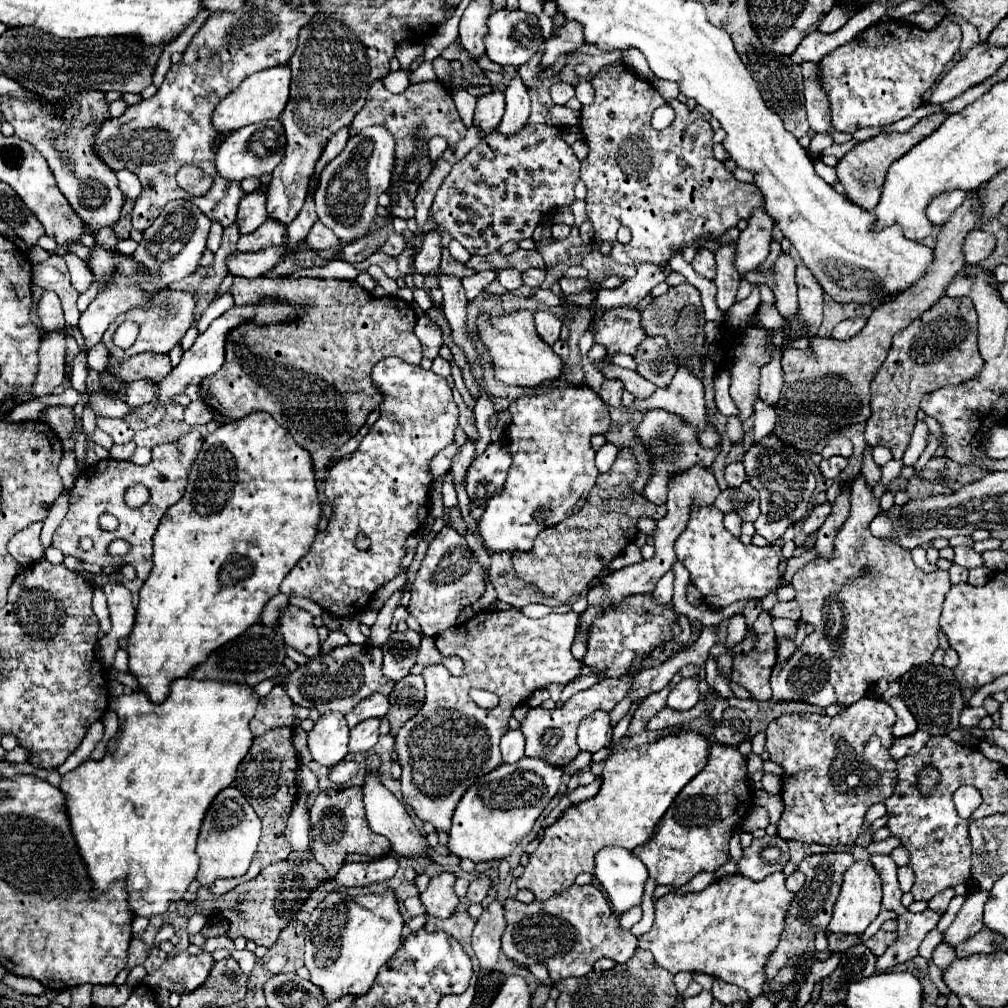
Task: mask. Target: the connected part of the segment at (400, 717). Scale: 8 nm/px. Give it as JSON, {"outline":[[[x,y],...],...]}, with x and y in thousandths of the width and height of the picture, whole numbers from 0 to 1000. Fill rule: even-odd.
{"outline":[[[403,671],[397,677],[393,677],[391,685],[387,687],[389,702],[385,706],[385,716],[389,722],[389,728],[393,728],[399,718],[407,714],[407,710],[413,710],[415,704],[421,698],[421,675],[419,671]]]}

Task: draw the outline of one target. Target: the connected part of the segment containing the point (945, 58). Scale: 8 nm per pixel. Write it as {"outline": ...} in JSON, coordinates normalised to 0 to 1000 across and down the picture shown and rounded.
{"outline":[[[935,20],[933,26],[919,32],[911,26],[901,26],[895,22],[873,22],[857,32],[853,32],[847,40],[837,46],[831,46],[827,52],[819,54],[813,60],[813,79],[821,91],[823,109],[825,109],[825,125],[833,131],[849,131],[851,127],[863,125],[877,125],[891,121],[893,117],[901,115],[915,103],[915,95],[935,73],[937,65],[944,60],[952,46],[952,28],[942,22]]]}

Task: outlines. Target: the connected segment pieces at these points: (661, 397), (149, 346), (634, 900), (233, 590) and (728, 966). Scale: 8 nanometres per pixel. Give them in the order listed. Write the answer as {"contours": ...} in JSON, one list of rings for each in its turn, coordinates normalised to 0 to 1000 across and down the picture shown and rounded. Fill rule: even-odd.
{"contours":[[[[675,363],[673,369],[671,369],[671,373],[669,373],[669,377],[667,377],[667,381],[663,385],[651,385],[645,395],[641,395],[641,397],[629,397],[625,401],[625,409],[639,409],[643,405],[659,405],[659,407],[663,407],[667,411],[677,413],[683,421],[687,421],[688,425],[694,427],[694,440],[698,444],[708,444],[708,442],[714,440],[714,431],[710,427],[706,427],[706,425],[700,423],[700,401],[698,401],[698,383],[696,383],[696,377],[685,365]]],[[[165,286],[163,290],[157,290],[157,294],[153,294],[153,298],[149,300],[149,304],[143,304],[143,306],[131,306],[129,310],[123,312],[123,315],[127,317],[133,317],[137,319],[139,323],[139,331],[133,339],[131,345],[127,347],[119,347],[117,343],[113,343],[111,339],[111,331],[113,327],[117,325],[119,321],[119,313],[111,319],[111,323],[103,329],[103,335],[101,339],[107,343],[107,349],[111,355],[115,355],[117,359],[133,353],[133,351],[139,351],[139,349],[155,349],[155,351],[169,351],[169,347],[179,341],[181,333],[187,329],[187,325],[190,323],[192,319],[192,306],[194,306],[194,294],[192,294],[192,288],[173,288],[173,286]]],[[[599,839],[593,843],[589,869],[601,883],[611,907],[619,907],[637,895],[643,865],[625,843],[613,839]]],[[[250,409],[240,417],[230,417],[230,419],[224,419],[220,423],[216,423],[210,431],[206,431],[202,435],[202,442],[200,442],[200,446],[196,448],[196,452],[190,460],[187,482],[185,482],[185,488],[183,488],[181,496],[167,504],[167,508],[161,512],[161,518],[159,518],[159,522],[153,530],[153,550],[151,550],[153,563],[151,563],[149,571],[145,573],[145,577],[139,585],[139,597],[137,597],[137,603],[135,603],[135,617],[133,617],[133,623],[127,631],[127,651],[129,651],[127,667],[137,675],[139,685],[145,690],[149,690],[149,694],[153,698],[159,698],[167,692],[169,679],[173,675],[185,673],[192,665],[192,661],[198,661],[200,657],[204,657],[204,653],[214,643],[218,643],[224,637],[232,635],[244,623],[248,623],[252,617],[256,617],[264,597],[278,587],[278,579],[280,579],[282,571],[308,546],[308,542],[312,538],[312,532],[315,528],[317,510],[319,508],[317,508],[317,498],[315,498],[315,488],[313,488],[313,474],[312,474],[312,464],[310,464],[308,450],[302,444],[298,444],[296,440],[292,440],[292,437],[288,437],[288,431],[268,411]]],[[[768,865],[754,875],[742,873],[736,867],[718,869],[708,873],[696,885],[683,885],[683,887],[661,887],[651,893],[651,911],[647,921],[633,929],[633,937],[639,942],[645,942],[651,954],[667,966],[677,962],[681,964],[698,964],[708,970],[716,970],[726,974],[742,984],[744,990],[750,990],[758,978],[758,958],[766,948],[768,940],[774,935],[774,927],[778,923],[778,913],[788,893],[788,887],[778,879],[780,869],[776,865]]]]}

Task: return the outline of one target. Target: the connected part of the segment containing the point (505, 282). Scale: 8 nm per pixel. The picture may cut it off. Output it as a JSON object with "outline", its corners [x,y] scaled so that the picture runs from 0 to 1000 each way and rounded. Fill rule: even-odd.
{"outline":[[[502,266],[502,268],[496,268],[494,270],[494,280],[504,288],[512,288],[518,284],[518,272],[514,268],[508,268],[508,266]]]}

